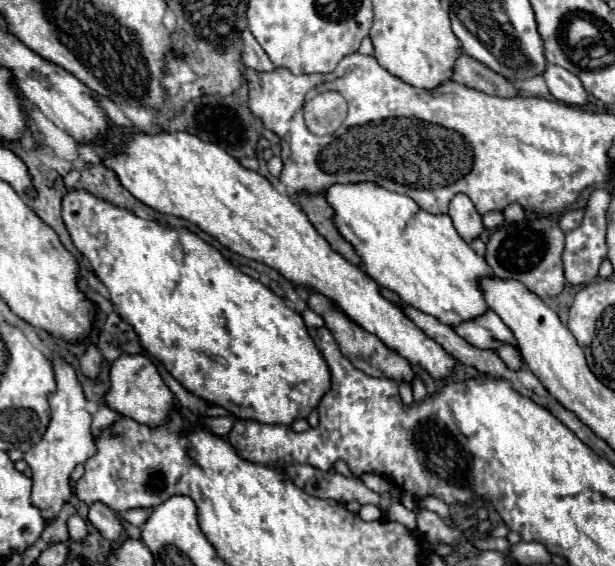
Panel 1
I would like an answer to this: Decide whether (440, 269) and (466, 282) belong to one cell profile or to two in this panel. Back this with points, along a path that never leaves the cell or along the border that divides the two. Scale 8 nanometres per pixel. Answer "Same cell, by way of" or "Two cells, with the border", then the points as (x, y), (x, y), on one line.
Same cell, by way of (456, 272)

